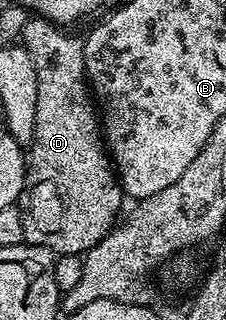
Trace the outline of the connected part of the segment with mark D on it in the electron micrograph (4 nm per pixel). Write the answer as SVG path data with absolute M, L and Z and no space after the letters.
M41 17L27 18L22 26L20 36L21 46L25 47L28 54L32 57L32 65L36 65L36 133L28 148L28 158L26 161L26 188L22 190L20 206L22 216L24 217L24 237L26 242L31 243L33 247L46 247L53 251L55 256L59 255L81 255L91 251L97 243L110 234L119 222L118 210L122 207L124 192L121 182L116 174L116 168L108 154L108 148L104 142L104 132L100 126L100 115L96 110L95 100L92 98L91 88L88 86L86 77L86 52L81 38L73 39L69 35L69 30L63 29L57 23L51 23L50 20Z

